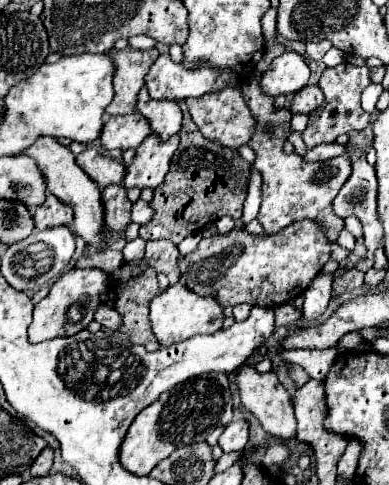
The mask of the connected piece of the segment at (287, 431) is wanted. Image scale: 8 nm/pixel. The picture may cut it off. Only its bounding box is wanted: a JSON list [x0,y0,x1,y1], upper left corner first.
[235,362,297,438]

